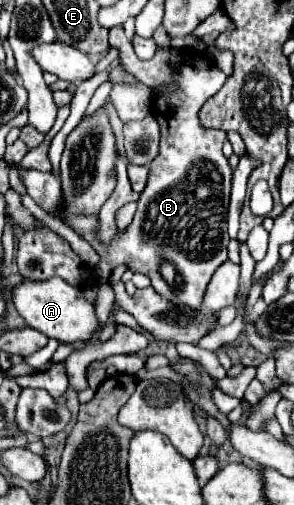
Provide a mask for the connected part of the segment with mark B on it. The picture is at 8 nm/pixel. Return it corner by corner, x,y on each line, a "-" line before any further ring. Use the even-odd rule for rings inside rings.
185,53
183,57
183,69
177,73
179,79
179,89
173,91
171,95
156,94
154,100
153,114
160,126
160,151
157,159
151,163
147,187
143,189
139,203
137,203
137,213
133,217
133,223
125,231
117,231
109,243
103,243
99,237
101,221
97,215
75,215
63,213
63,189
61,181
51,175
51,173
41,173
41,171
23,171
21,179
27,187
27,193
35,199
35,203
45,209
51,215
57,215
65,225
73,227
79,235
85,237
85,241
91,243
91,247
99,253
99,263
93,269
93,275
97,277
99,283
107,283
111,271
119,265
125,265
133,273
143,273
151,279
153,289
169,299
175,305
185,305
191,309
201,309
203,297
209,285
209,279
217,271
221,263
227,261
227,243
229,243
229,233
227,233
227,209
229,209
229,191
231,191
231,169
227,165
227,159
223,157
221,149
223,143
227,141
227,131
221,129
205,129
199,125
197,111
199,107
215,95
223,83
225,83
225,73
215,65
215,61
209,55
189,55
-
169,265
171,273
163,273
163,267

